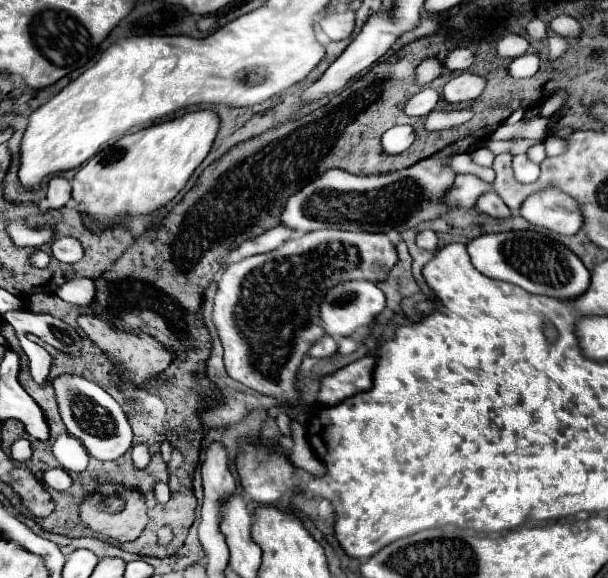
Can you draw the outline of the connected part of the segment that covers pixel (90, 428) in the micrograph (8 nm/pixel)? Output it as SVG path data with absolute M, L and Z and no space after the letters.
M66 373L52 382L55 387L55 397L59 403L59 411L67 431L81 439L87 453L99 461L119 459L127 449L131 449L133 433L129 421L121 409L121 405L99 385L93 385L84 377Z

